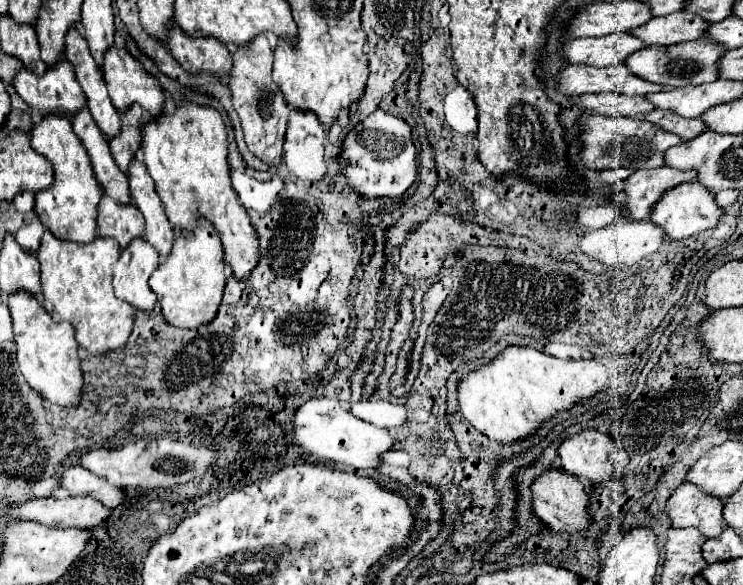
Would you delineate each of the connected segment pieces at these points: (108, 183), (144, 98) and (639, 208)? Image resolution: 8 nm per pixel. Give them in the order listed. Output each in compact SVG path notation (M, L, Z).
M83 106L83 110L79 110L71 118L71 122L73 122L75 134L81 138L83 146L85 146L89 158L91 158L91 164L93 164L93 170L95 170L95 176L97 176L99 184L117 202L121 202L121 204L131 202L127 176L115 164L115 160L111 156L111 150L109 150L109 142L103 136L103 132L99 130L97 122L93 122L91 112L87 110L87 106Z
M115 42L113 46L109 46L109 48L105 50L105 54L103 54L103 74L105 74L107 88L109 88L109 96L111 96L115 108L117 108L119 112L127 110L131 104L137 102L137 104L141 104L151 116L161 114L163 102L165 102L165 92L163 92L163 88L161 88L159 80L157 80L153 74L149 74L149 72L141 66L141 62L139 62L135 56L131 56L131 52L129 52L127 46L125 46L125 42L121 42L121 44Z
M661 166L655 170L637 170L625 180L625 206L627 214L633 220L645 220L651 206L661 198L663 190L669 186L677 186L681 182L693 182L695 174L681 172L669 166Z

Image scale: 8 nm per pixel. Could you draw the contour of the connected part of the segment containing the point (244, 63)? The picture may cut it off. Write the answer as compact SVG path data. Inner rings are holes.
M265 34L255 36L249 44L237 46L231 54L233 68L229 74L229 90L233 96L233 106L239 114L247 148L267 166L277 166L283 158L283 136L287 130L287 118L291 108L287 106L283 92L271 78L273 68L273 50L265 38Z

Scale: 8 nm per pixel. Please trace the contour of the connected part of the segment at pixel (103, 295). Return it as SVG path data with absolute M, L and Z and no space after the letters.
M45 230L37 260L41 264L41 296L43 306L55 320L67 320L75 326L77 342L91 354L103 354L121 348L133 326L135 310L127 302L121 302L111 284L113 264L117 262L121 246L115 238L97 236L89 244L63 242Z

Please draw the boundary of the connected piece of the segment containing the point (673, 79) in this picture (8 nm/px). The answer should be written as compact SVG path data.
M703 38L695 42L681 42L671 46L645 46L643 50L635 50L627 58L627 68L637 74L639 78L645 78L647 82L659 84L663 88L679 88L679 86L691 86L691 84L705 84L717 80L717 68L715 62L719 60L719 54L725 50L721 46L715 46L713 42L703 42Z

